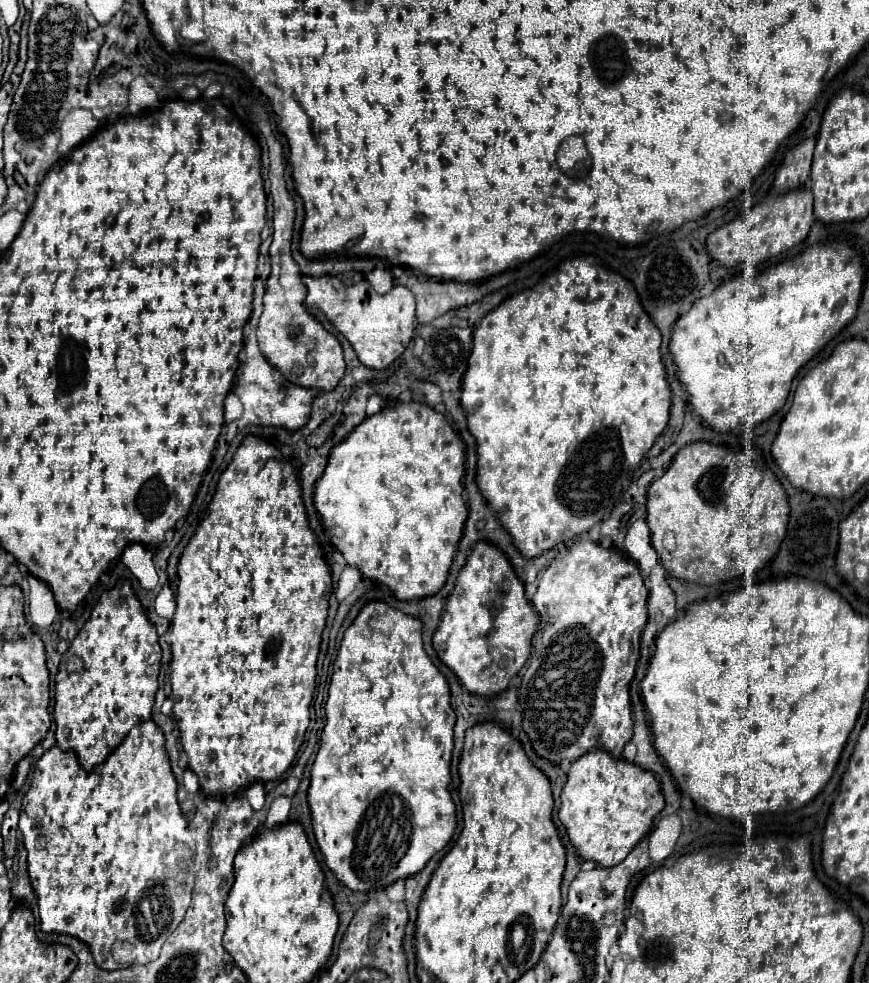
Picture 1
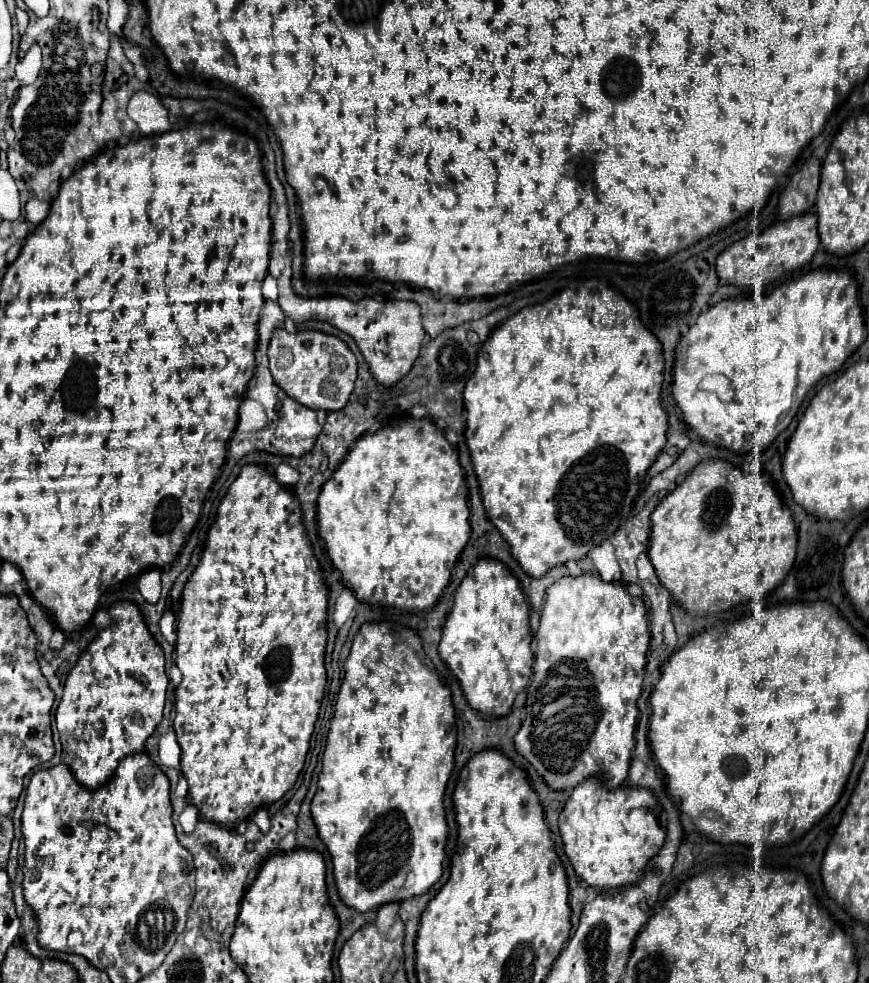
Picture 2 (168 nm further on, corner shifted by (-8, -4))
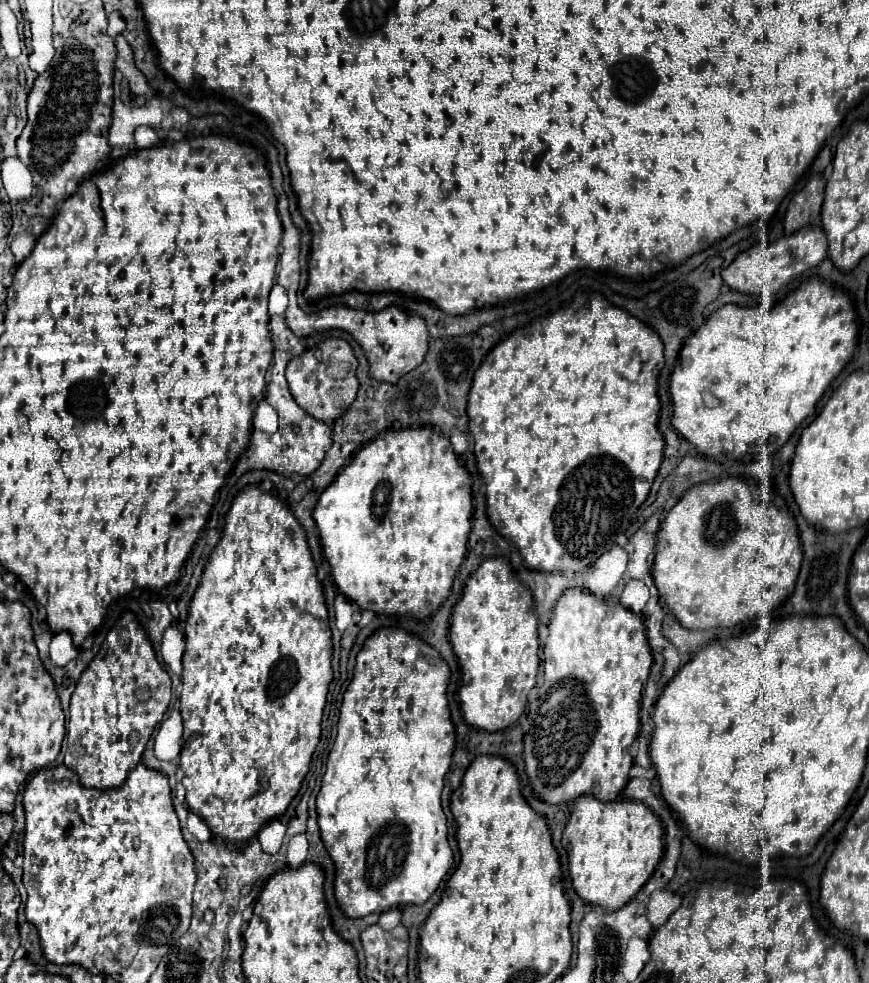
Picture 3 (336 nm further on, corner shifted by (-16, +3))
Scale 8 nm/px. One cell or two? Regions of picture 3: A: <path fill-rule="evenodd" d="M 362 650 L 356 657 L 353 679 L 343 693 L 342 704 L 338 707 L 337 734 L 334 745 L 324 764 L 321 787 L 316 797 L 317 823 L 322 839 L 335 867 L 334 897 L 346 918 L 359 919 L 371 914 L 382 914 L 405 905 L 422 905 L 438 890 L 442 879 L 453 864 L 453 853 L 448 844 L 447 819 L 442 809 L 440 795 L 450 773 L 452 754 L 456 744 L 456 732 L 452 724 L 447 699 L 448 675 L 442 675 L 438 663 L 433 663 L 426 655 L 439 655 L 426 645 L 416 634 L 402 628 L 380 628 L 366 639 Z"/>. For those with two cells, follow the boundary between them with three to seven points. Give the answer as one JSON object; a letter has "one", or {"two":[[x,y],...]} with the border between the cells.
{"A":"one"}

